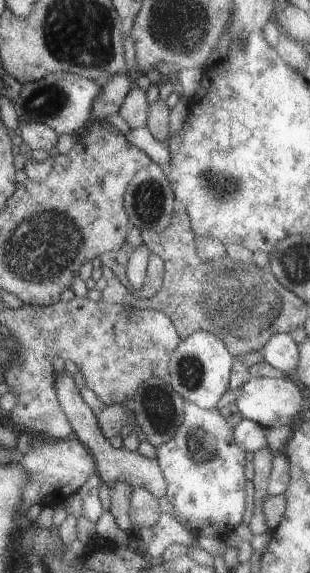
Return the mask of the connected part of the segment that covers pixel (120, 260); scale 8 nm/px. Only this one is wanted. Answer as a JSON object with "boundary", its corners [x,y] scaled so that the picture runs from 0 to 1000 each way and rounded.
{"boundary":[[[419,394],[413,408],[406,408],[406,419],[394,422],[394,429],[374,433],[374,436],[335,440],[335,443],[316,450],[323,461],[329,461],[329,468],[368,475],[368,485],[387,489],[394,499],[406,499],[413,506],[432,506],[432,503],[426,503],[426,496],[406,489],[400,471],[406,471],[406,461],[413,461],[419,443],[426,443],[439,433],[452,433],[458,426],[465,426],[465,419],[458,419],[458,405],[452,405],[445,398],[426,398],[426,394]]]}

